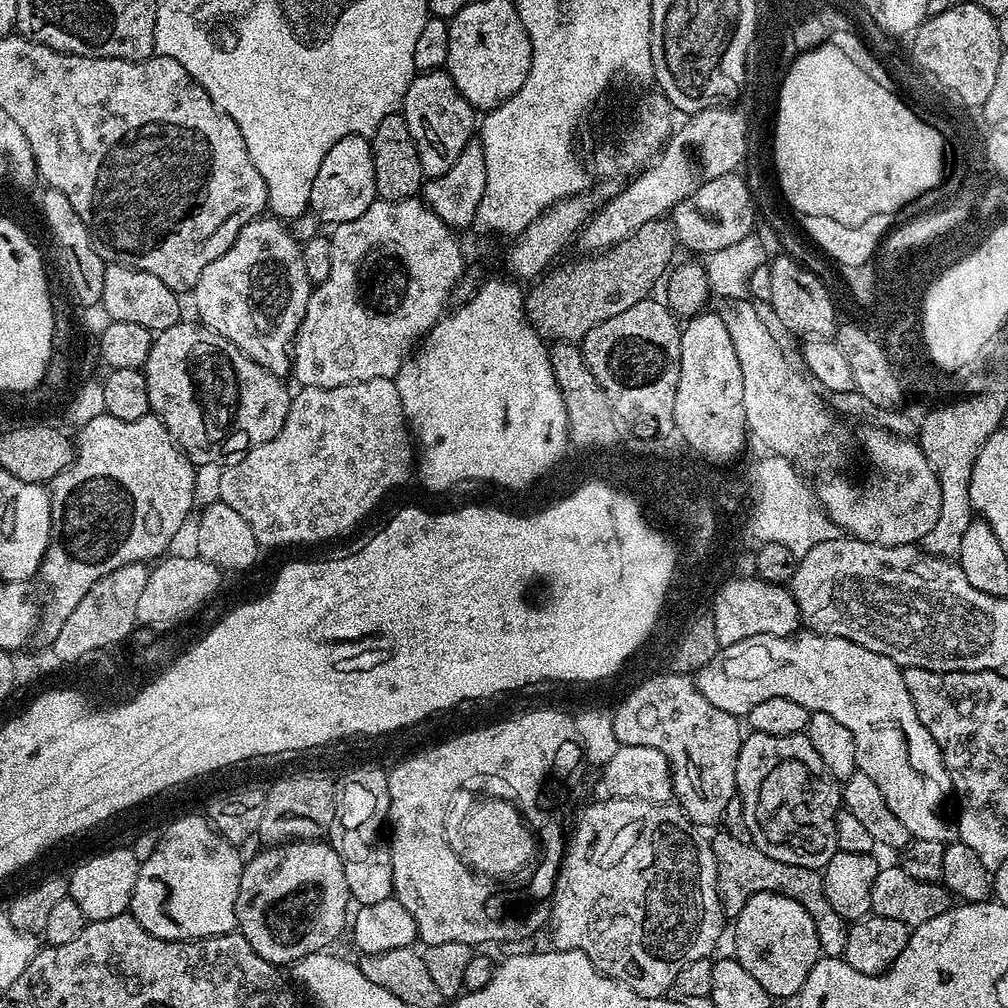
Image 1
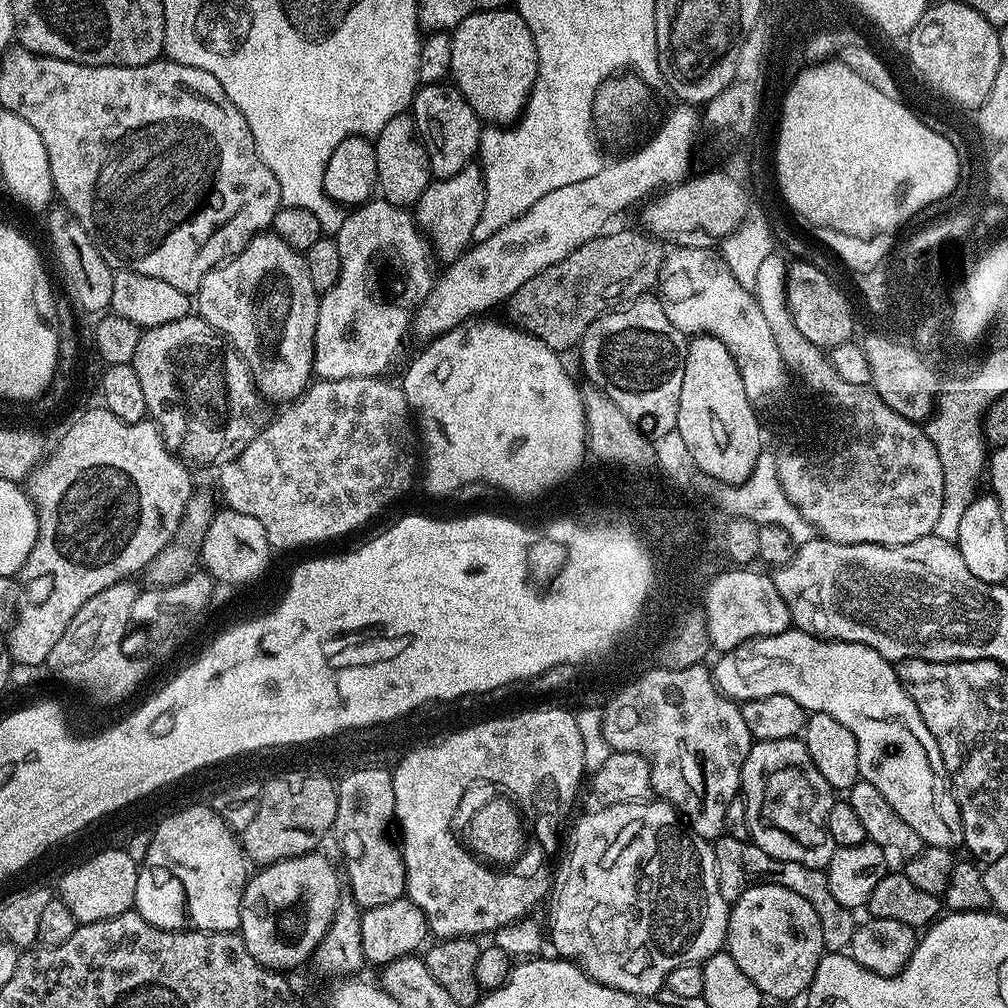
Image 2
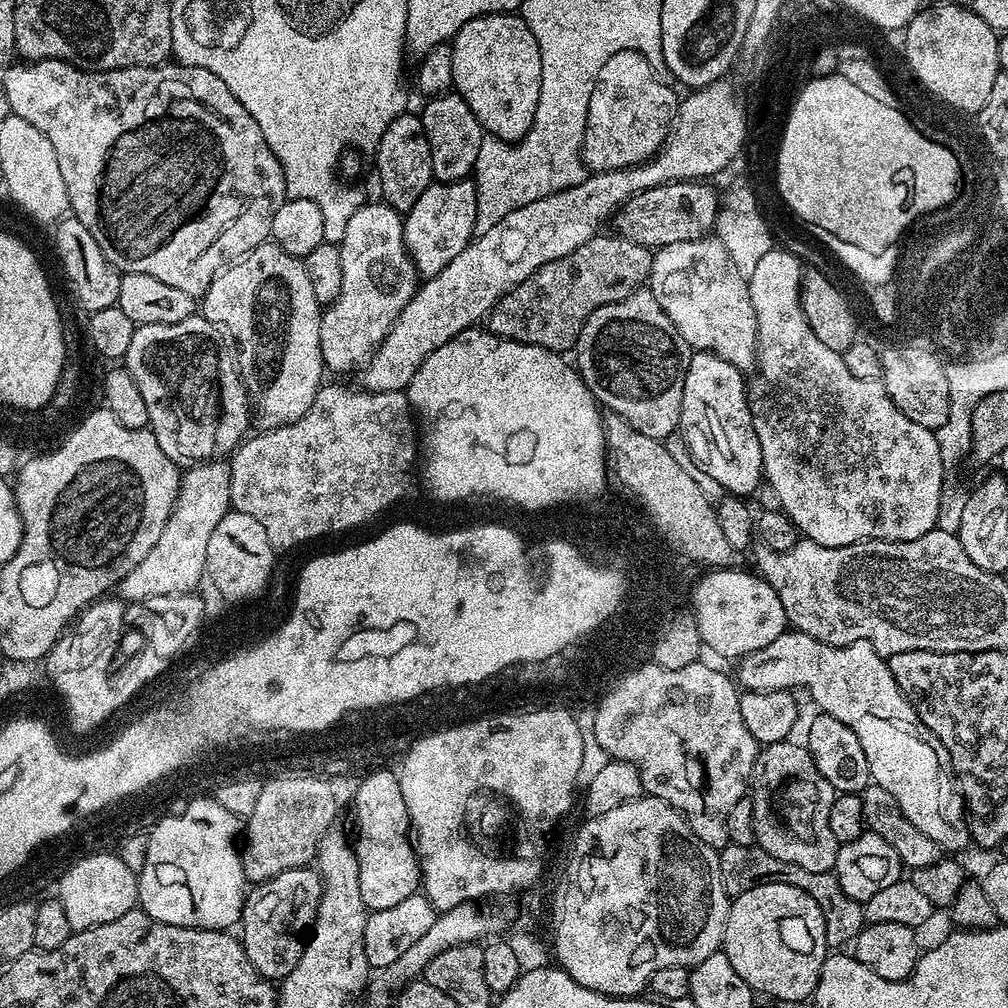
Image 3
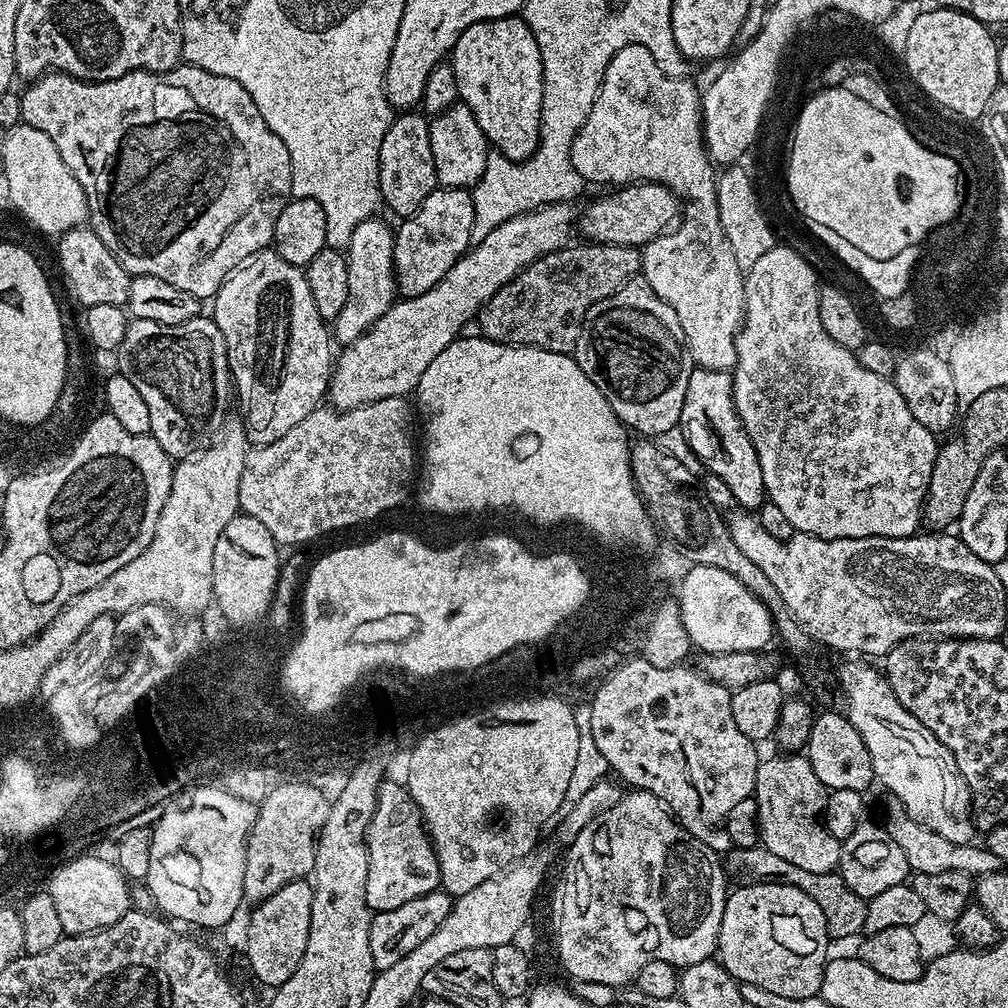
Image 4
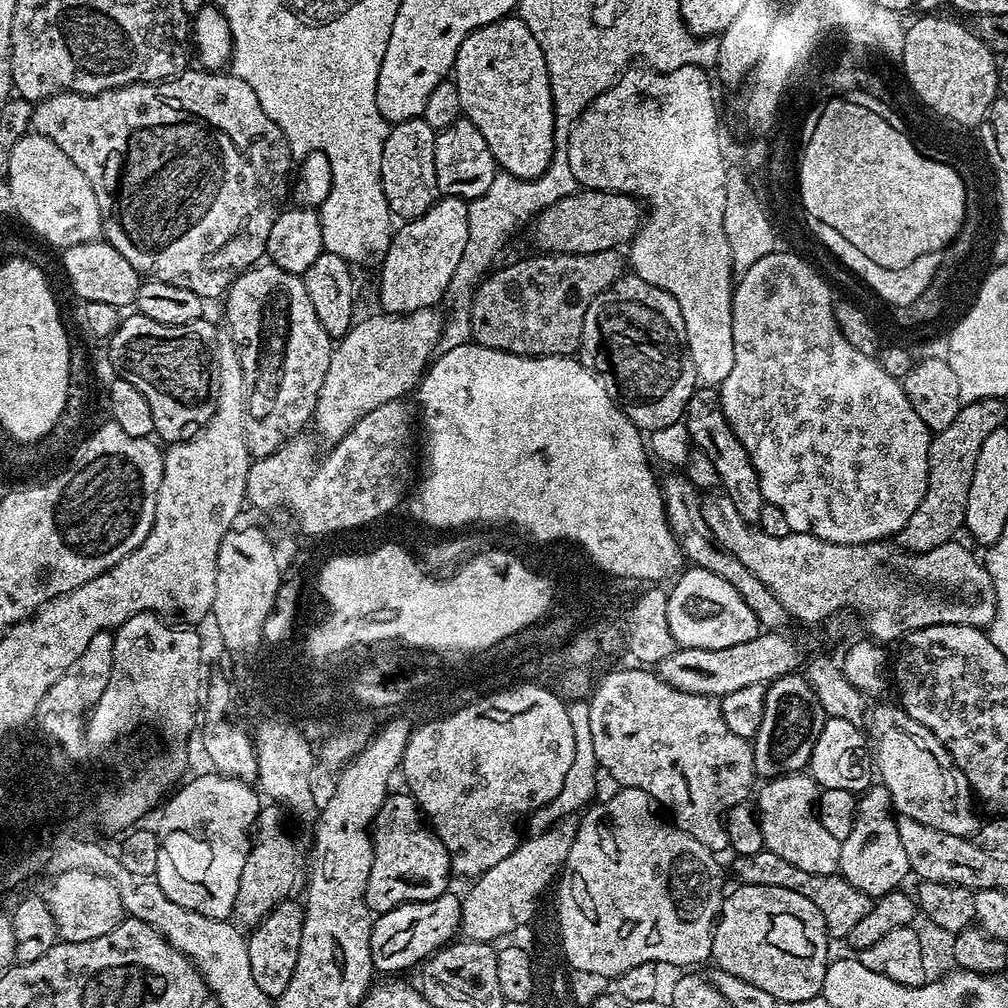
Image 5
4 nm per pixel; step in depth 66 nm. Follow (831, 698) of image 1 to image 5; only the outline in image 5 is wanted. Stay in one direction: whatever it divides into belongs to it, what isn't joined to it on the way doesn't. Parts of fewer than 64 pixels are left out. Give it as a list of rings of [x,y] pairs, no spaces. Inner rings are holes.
[[[880,704],[871,709],[870,736],[874,741],[874,768],[880,771],[879,783],[890,794],[893,809],[900,816],[909,816],[926,826],[934,826],[934,830],[975,837],[982,820],[976,817],[977,809],[968,779],[927,726],[914,722],[903,708],[892,704]]]

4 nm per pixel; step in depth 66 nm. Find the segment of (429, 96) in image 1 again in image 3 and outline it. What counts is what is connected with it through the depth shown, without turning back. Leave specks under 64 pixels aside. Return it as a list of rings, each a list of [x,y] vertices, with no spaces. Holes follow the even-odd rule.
[[[454,90],[443,96],[434,96],[427,101],[424,112],[419,113],[424,133],[430,142],[430,162],[432,174],[437,181],[466,180],[473,175],[478,162],[478,150],[486,135],[484,127],[478,122],[474,110]]]

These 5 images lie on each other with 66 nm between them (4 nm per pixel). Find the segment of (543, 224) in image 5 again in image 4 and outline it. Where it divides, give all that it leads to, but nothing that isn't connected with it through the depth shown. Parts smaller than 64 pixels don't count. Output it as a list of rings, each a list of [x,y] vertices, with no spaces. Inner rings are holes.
[[[641,182],[617,187],[609,196],[600,196],[578,216],[578,232],[594,244],[617,244],[640,248],[654,238],[665,235],[681,219],[682,204],[664,184]]]

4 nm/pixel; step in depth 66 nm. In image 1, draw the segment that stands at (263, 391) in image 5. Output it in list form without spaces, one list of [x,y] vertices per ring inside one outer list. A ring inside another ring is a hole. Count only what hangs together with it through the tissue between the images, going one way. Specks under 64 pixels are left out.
[[[265,214],[242,226],[234,246],[230,246],[230,250],[226,250],[222,258],[214,258],[214,262],[210,262],[206,270],[202,270],[202,278],[198,278],[194,289],[196,312],[200,315],[197,317],[202,323],[234,342],[234,346],[238,346],[250,359],[258,362],[258,366],[281,378],[289,375],[292,366],[292,341],[300,329],[314,287],[306,278],[306,266],[302,266],[301,247],[301,241],[292,237],[285,221]]]

